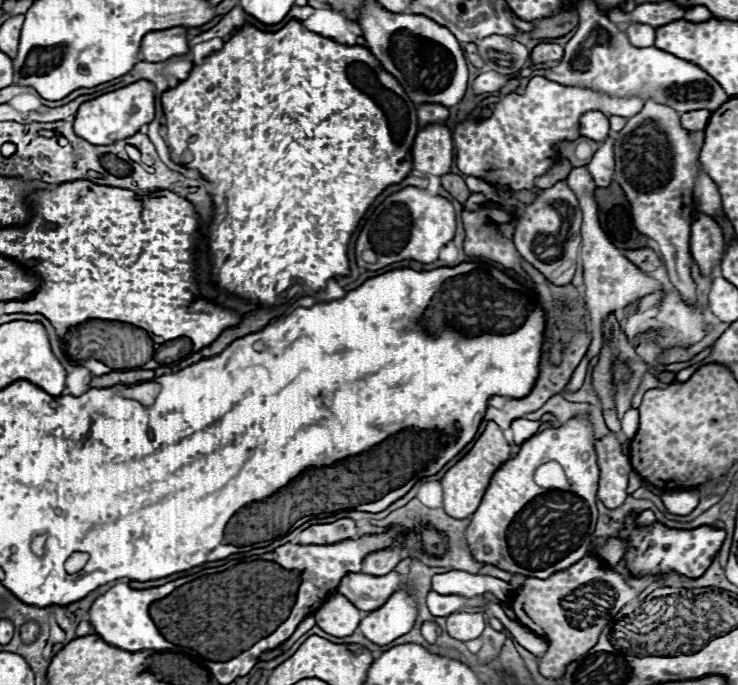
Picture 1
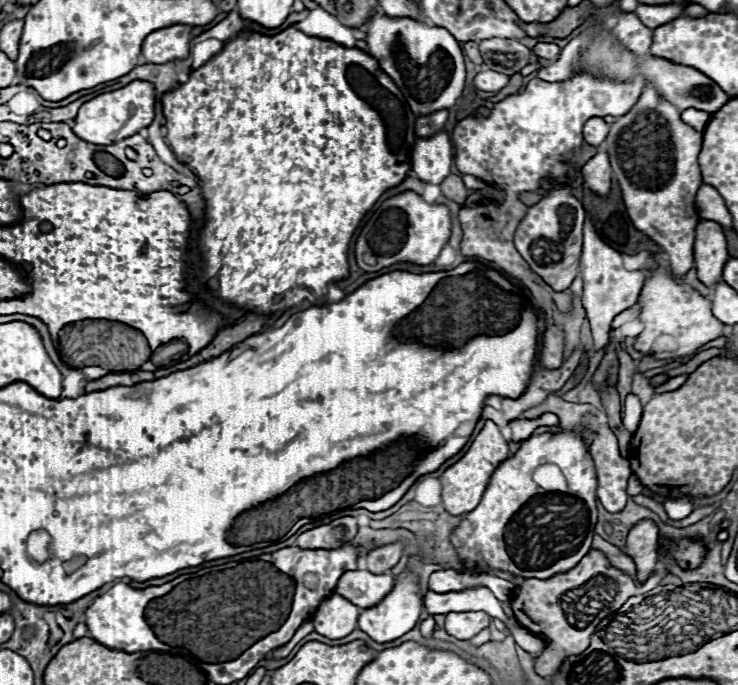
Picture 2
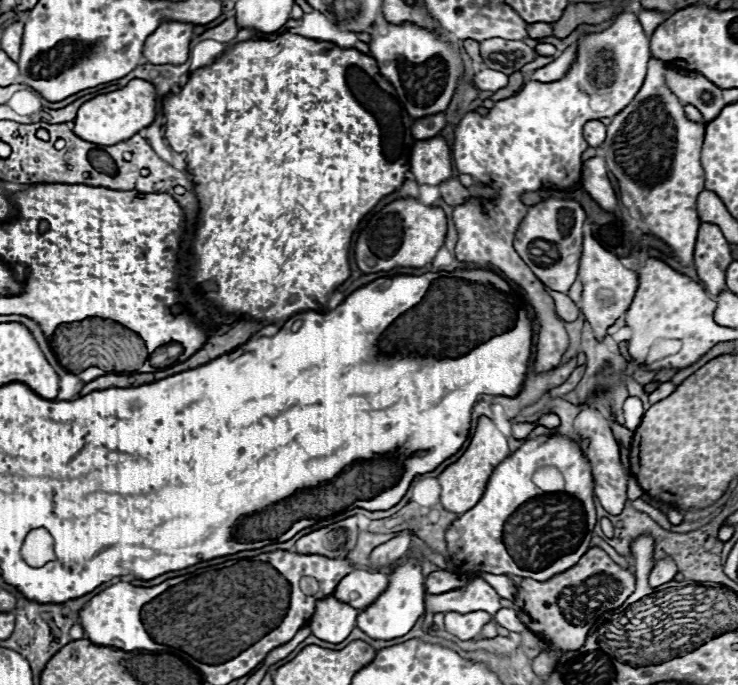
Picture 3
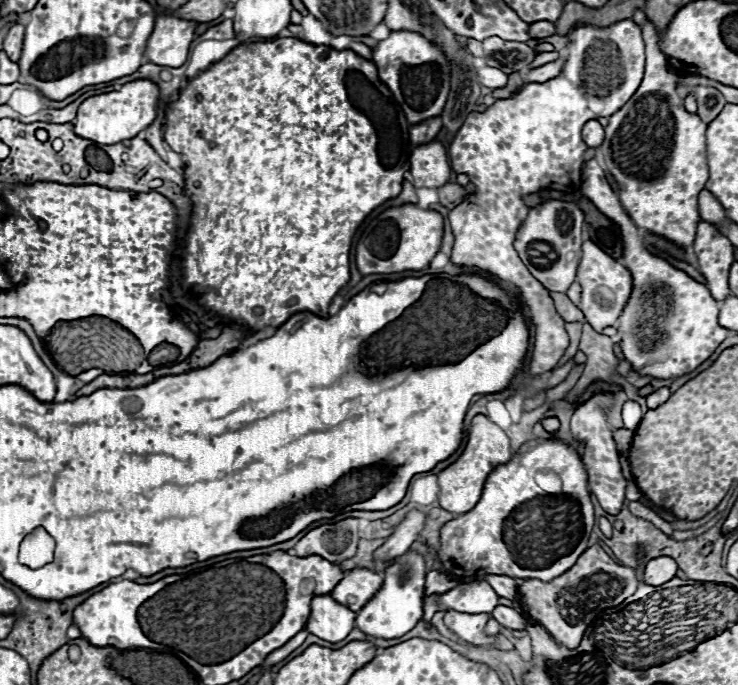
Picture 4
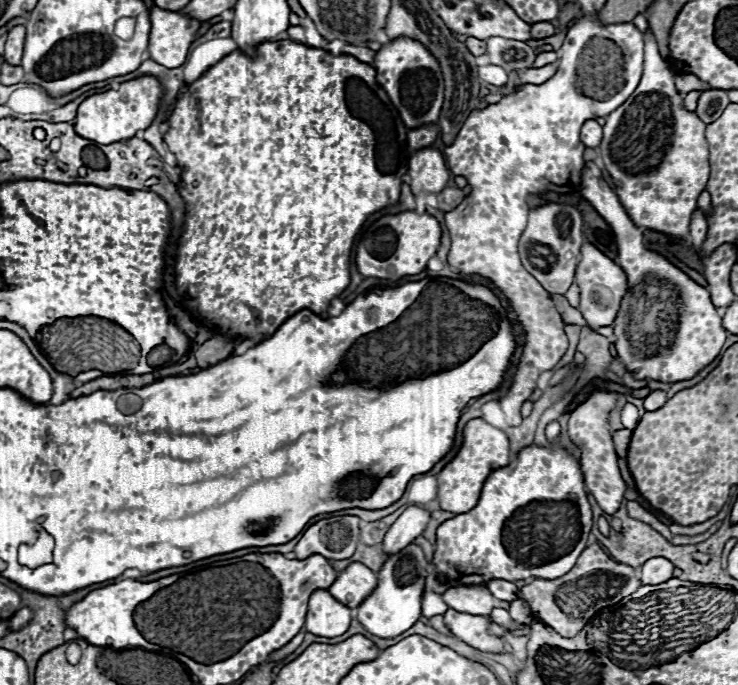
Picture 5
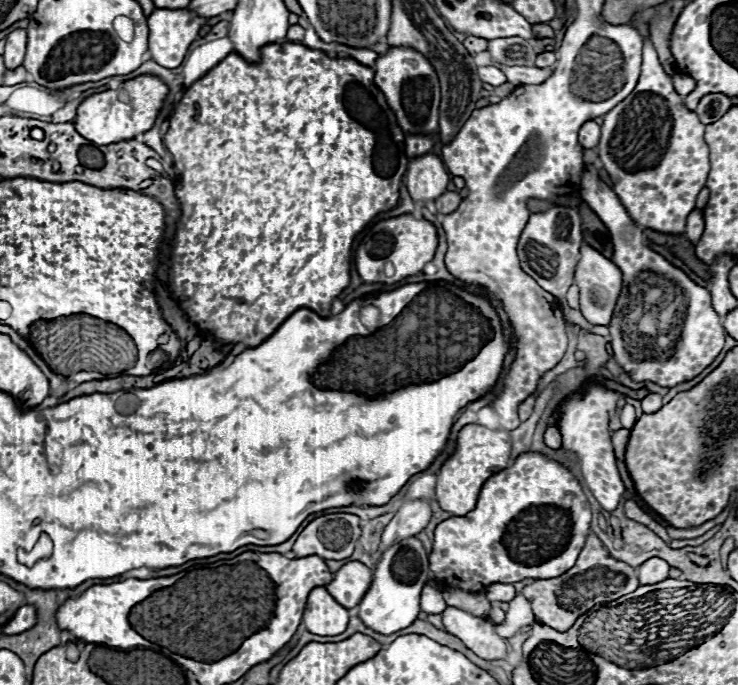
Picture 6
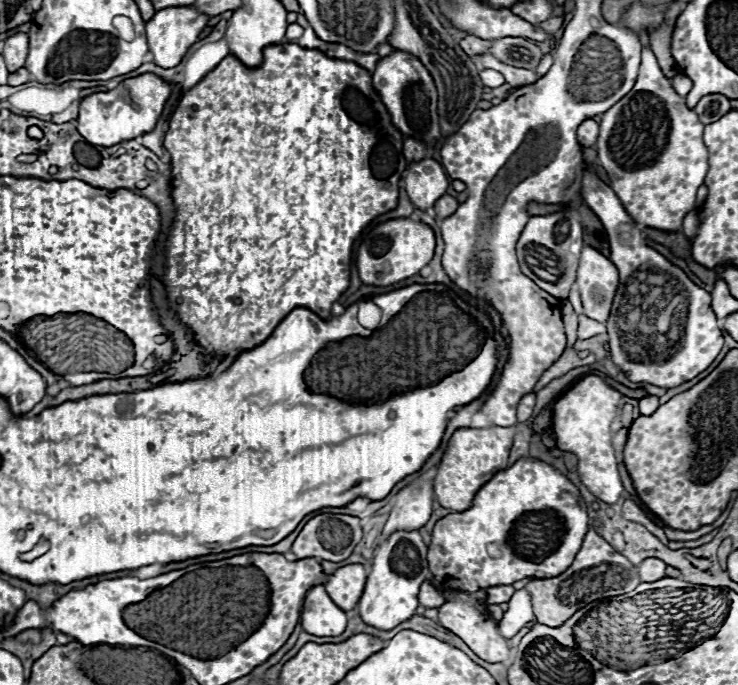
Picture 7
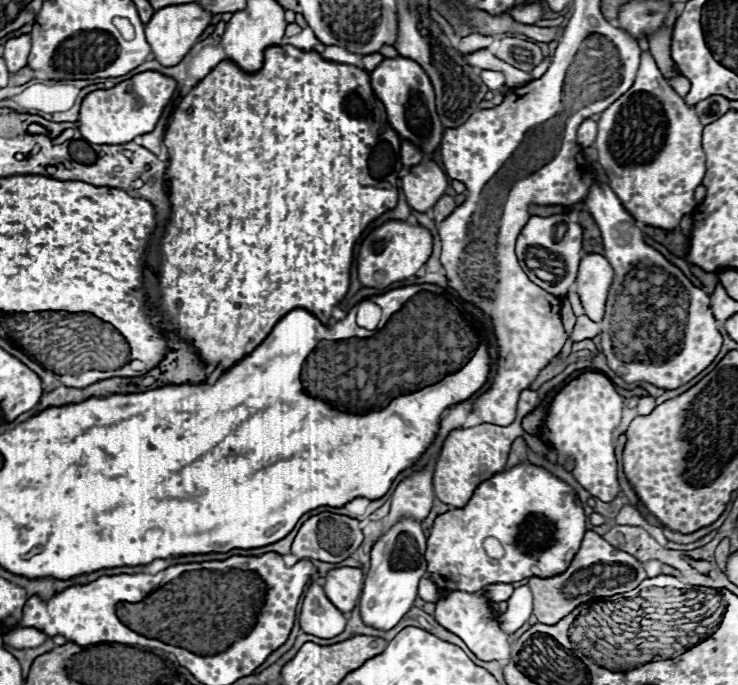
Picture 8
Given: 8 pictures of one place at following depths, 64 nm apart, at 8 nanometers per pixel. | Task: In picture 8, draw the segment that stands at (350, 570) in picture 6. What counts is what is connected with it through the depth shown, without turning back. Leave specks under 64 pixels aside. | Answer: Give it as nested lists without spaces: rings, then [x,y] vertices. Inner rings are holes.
[[[348,566],[334,568],[326,574],[324,592],[338,610],[350,612],[358,602],[362,582],[364,582],[364,574],[360,568],[348,568]]]

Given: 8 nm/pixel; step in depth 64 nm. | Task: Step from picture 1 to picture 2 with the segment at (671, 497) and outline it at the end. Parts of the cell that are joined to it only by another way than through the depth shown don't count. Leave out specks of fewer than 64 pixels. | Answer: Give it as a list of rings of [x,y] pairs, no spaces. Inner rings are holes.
[[[670,498],[664,502],[664,508],[670,520],[682,520],[692,512],[692,500],[688,498]]]

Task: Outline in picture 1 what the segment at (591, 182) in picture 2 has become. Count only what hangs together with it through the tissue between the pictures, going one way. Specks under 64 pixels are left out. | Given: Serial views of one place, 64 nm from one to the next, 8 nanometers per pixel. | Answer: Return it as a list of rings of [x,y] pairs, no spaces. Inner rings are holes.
[[[606,140],[598,148],[598,152],[590,160],[590,164],[586,166],[594,184],[596,184],[596,188],[610,186],[610,180],[612,180],[612,174],[614,174],[614,150],[612,150],[612,146],[614,146],[614,142]]]

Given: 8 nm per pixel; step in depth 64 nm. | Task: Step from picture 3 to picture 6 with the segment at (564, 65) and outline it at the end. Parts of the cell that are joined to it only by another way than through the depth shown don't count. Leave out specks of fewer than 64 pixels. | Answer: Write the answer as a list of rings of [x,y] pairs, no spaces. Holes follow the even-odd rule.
[[[496,64],[496,66],[508,76],[508,82],[514,86],[540,84],[552,74],[552,68],[540,70],[540,68],[526,68],[526,66],[504,66],[504,64]]]

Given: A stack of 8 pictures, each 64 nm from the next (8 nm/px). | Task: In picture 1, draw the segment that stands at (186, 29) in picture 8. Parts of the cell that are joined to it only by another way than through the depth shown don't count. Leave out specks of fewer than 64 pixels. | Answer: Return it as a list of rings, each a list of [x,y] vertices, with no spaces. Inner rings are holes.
[[[176,26],[168,30],[156,30],[144,36],[142,56],[146,62],[164,62],[172,56],[182,56],[188,52],[188,38],[186,38],[186,28]]]

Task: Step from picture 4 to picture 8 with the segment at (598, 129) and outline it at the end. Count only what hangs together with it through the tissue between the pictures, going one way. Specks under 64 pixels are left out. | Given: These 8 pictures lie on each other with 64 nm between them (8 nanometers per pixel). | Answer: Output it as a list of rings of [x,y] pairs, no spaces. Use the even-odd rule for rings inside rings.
[[[584,120],[578,128],[578,144],[580,146],[592,146],[596,140],[596,122],[594,120]]]

